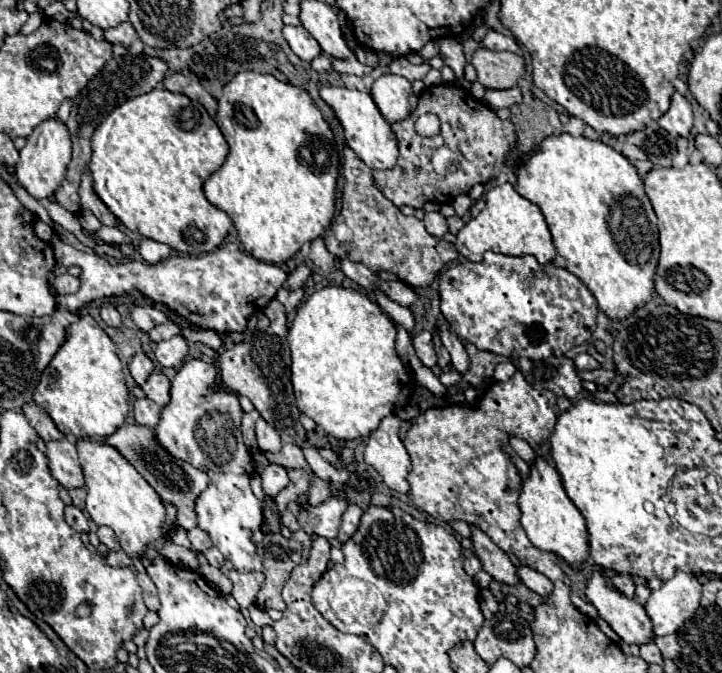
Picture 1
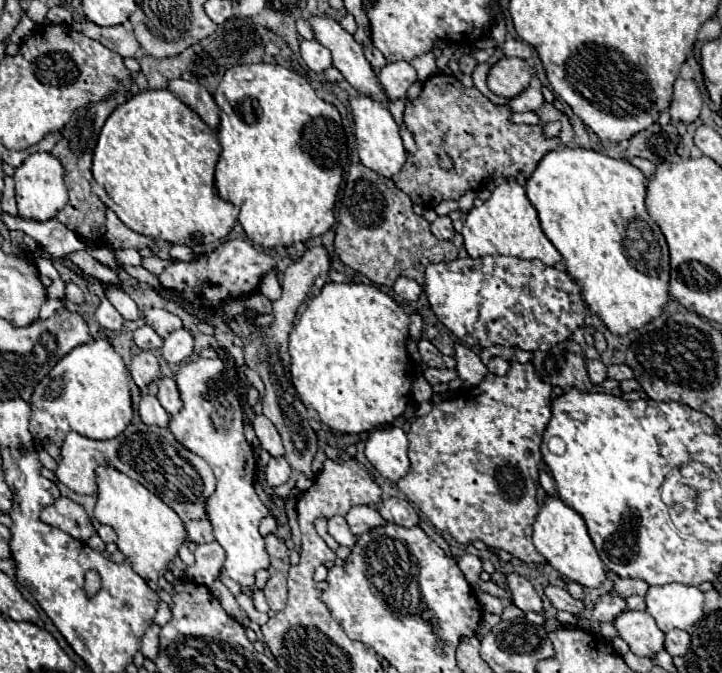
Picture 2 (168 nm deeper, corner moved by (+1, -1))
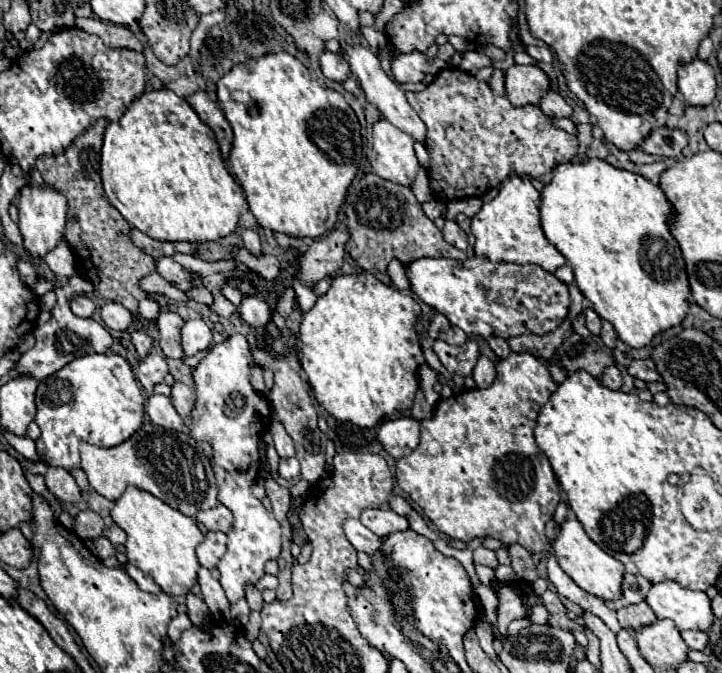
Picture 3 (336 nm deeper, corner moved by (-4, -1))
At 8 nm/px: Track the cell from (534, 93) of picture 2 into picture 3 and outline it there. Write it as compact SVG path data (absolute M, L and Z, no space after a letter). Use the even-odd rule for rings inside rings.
M548 91L548 95L542 97L540 109L550 117L570 117L572 115L572 107L562 99L560 93L554 93L554 91Z

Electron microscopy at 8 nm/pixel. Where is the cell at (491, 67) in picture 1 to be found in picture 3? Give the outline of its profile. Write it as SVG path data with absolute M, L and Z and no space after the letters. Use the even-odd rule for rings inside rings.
M512 65L506 71L506 97L514 107L538 105L550 91L550 79L536 65Z

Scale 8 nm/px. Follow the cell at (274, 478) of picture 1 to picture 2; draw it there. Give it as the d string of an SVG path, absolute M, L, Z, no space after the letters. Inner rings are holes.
M271 457L271 461L265 467L265 481L269 487L279 487L287 483L291 475L291 465L287 463L285 457Z

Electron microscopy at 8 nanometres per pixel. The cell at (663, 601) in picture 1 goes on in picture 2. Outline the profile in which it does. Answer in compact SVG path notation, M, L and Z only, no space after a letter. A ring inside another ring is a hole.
M681 583L649 587L645 601L647 613L663 633L671 629L689 629L703 617L703 593L697 587Z

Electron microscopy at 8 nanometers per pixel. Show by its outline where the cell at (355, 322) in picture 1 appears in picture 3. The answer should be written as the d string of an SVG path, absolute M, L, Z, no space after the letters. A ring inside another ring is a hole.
M368 271L334 277L328 293L318 297L316 305L304 313L300 327L300 365L308 375L316 401L336 419L350 421L358 427L374 427L380 421L410 413L420 387L418 367L424 363L416 333L418 317L420 305L408 293L384 285Z

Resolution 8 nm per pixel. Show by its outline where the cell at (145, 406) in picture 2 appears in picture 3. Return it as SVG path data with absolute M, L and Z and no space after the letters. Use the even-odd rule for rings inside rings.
M152 395L148 399L146 413L150 415L150 421L154 425L160 425L160 427L166 427L166 429L174 429L174 431L182 431L182 433L190 433L188 425L184 421L180 423L180 415L176 413L170 397Z

